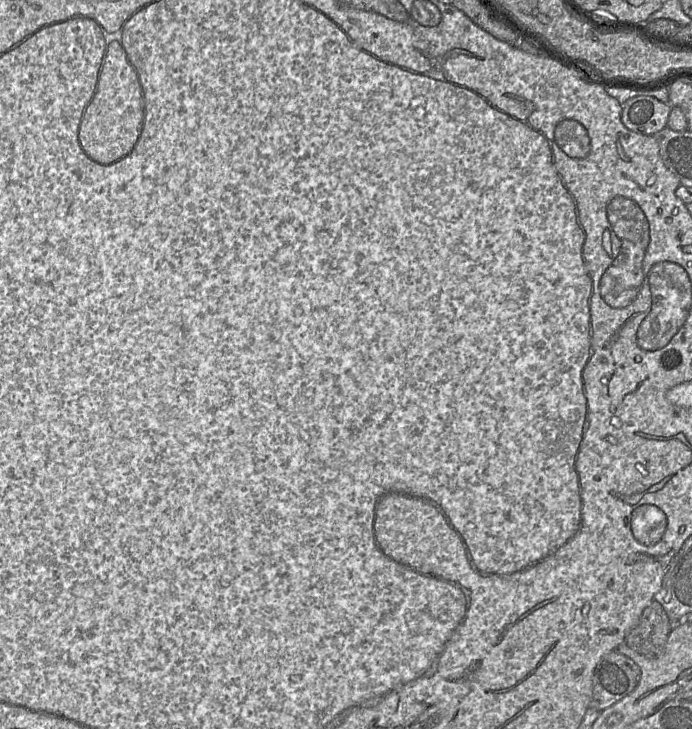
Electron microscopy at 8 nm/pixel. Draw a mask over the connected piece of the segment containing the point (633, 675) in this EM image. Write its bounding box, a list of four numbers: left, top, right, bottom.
[589,650,641,711]

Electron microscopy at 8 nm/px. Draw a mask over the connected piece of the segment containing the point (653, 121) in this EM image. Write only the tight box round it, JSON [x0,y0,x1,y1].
[621,96,671,136]

